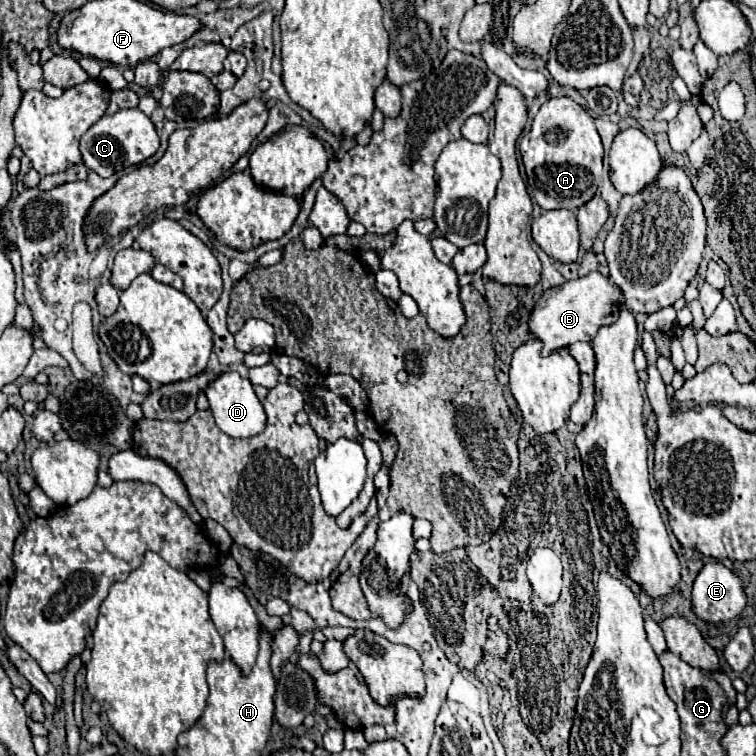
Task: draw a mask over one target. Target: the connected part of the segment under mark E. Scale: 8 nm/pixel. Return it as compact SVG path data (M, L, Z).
M709 562L701 568L691 590L691 610L699 620L713 624L733 620L743 612L745 604L747 604L747 596L743 590L743 582L731 568L727 568L723 562Z

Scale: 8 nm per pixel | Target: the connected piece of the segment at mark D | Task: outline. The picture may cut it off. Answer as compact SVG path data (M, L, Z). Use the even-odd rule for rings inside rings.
M223 372L207 384L205 394L207 394L207 400L209 400L217 426L231 438L251 438L251 436L257 436L259 432L263 432L265 412L263 412L259 398L255 396L253 384L247 378L241 378L237 372Z

